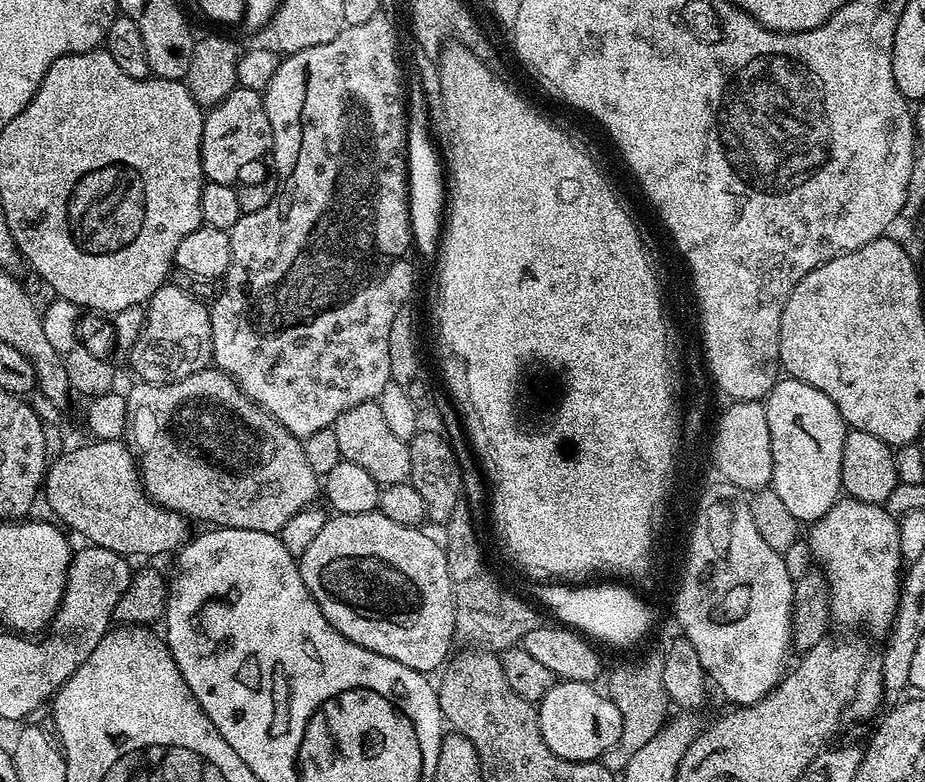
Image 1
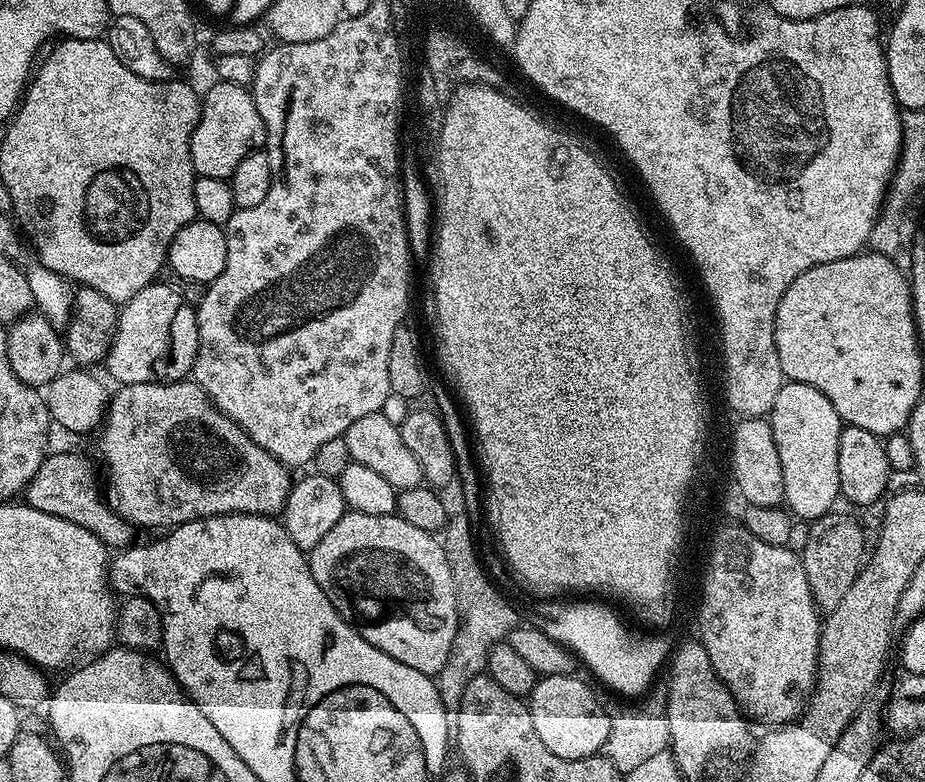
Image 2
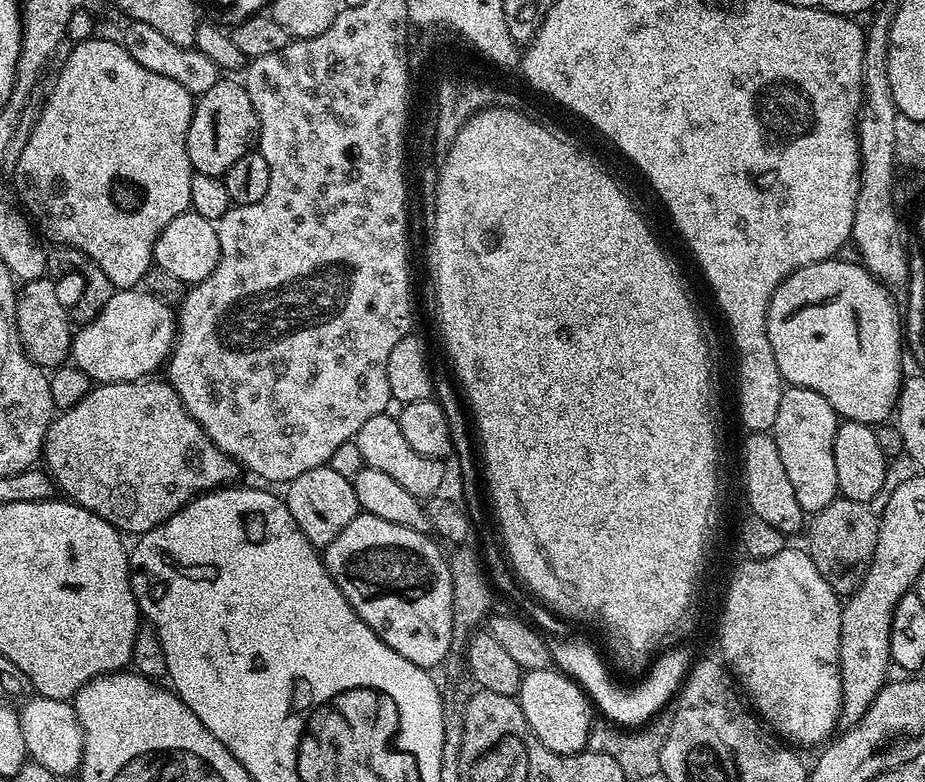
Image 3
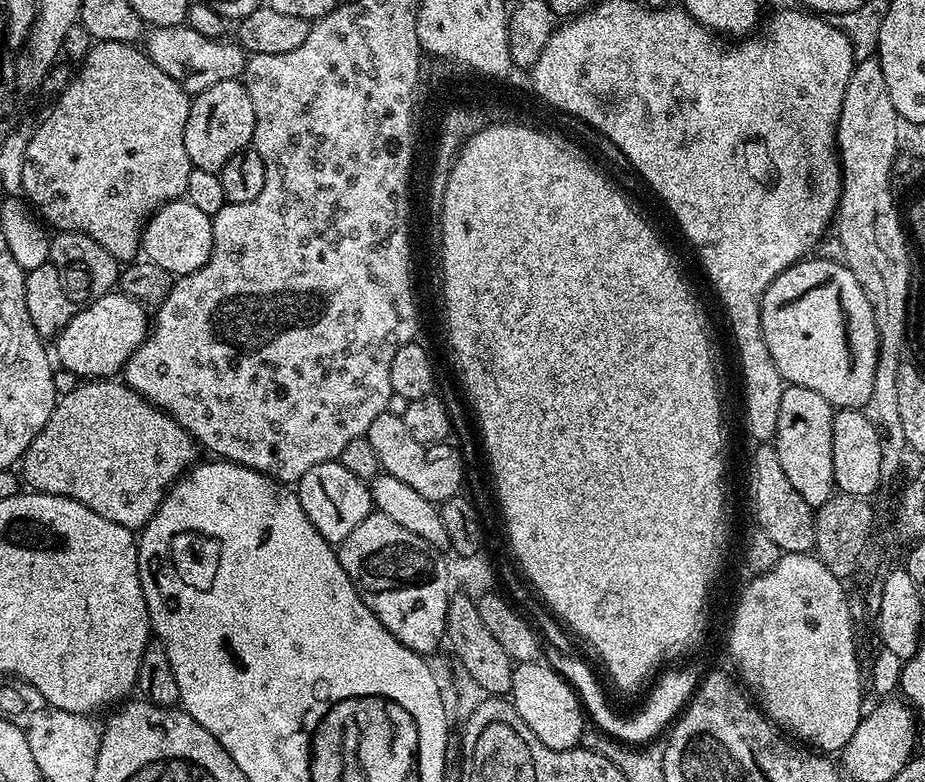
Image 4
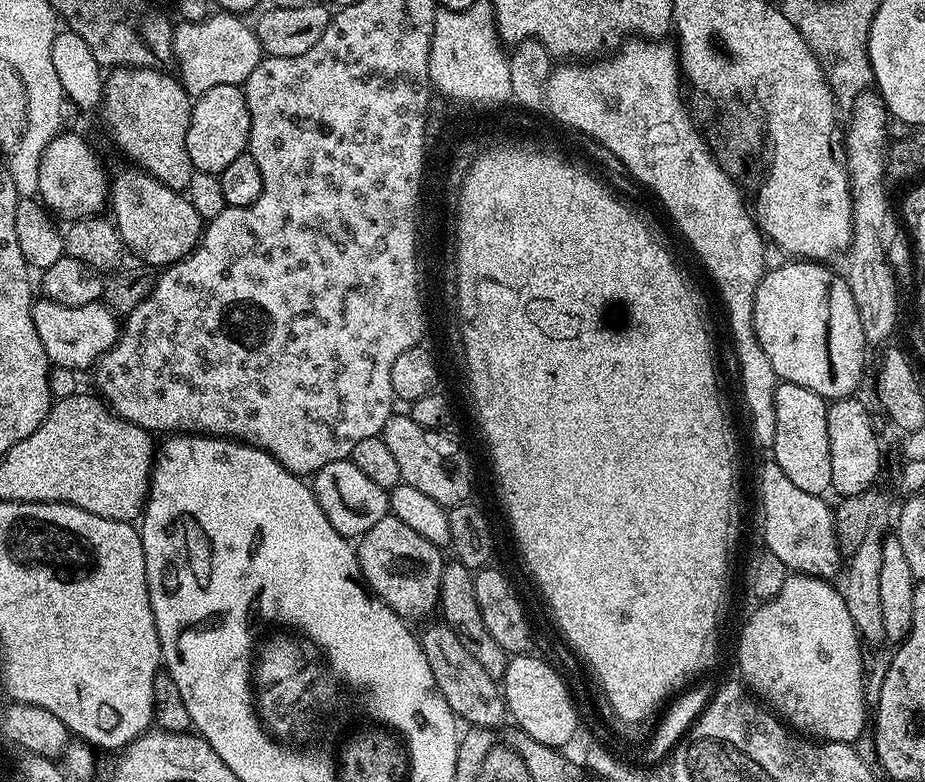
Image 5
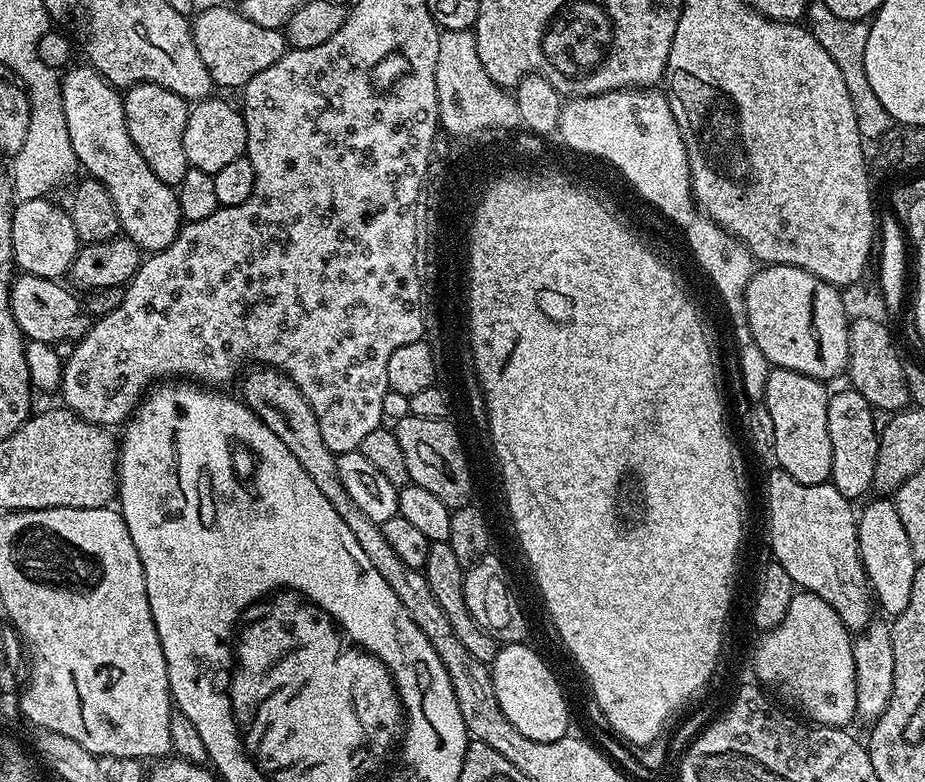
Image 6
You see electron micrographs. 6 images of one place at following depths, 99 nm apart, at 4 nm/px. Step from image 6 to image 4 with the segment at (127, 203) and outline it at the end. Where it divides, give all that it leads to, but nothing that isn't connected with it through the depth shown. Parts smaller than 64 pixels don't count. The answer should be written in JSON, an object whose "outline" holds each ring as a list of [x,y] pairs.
{"outline":[[[186,198],[171,200],[152,213],[144,225],[142,252],[151,263],[162,266],[173,277],[189,276],[204,268],[212,253],[212,217],[202,214],[202,210]]]}

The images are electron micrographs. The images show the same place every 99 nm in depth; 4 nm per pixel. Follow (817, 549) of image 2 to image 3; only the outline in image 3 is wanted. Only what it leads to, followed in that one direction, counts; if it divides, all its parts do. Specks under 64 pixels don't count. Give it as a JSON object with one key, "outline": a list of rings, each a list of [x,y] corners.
{"outline":[[[837,498],[807,521],[808,556],[818,566],[818,574],[838,594],[851,594],[864,579],[868,563],[872,561],[874,546],[878,542],[880,522],[877,513],[862,502]]]}

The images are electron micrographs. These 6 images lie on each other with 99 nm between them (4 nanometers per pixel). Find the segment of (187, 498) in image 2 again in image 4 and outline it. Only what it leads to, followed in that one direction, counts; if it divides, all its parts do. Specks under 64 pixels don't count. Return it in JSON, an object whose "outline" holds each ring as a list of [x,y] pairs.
{"outline":[[[88,378],[83,382],[77,383],[76,388],[70,390],[70,394],[57,399],[54,410],[46,422],[46,426],[42,426],[42,430],[34,438],[34,442],[24,451],[18,468],[22,473],[23,483],[31,491],[45,492],[51,496],[65,496],[71,500],[77,500],[85,504],[90,510],[94,510],[94,514],[102,514],[102,518],[106,518],[118,526],[140,530],[147,524],[148,519],[156,513],[158,506],[164,501],[164,497],[167,496],[172,485],[197,463],[198,457],[196,457],[196,452],[198,453],[198,445],[192,439],[191,434],[173,416],[169,416],[168,413],[163,412],[161,408],[156,407],[145,396],[138,395],[133,388],[129,388],[127,384],[116,378]]]}

